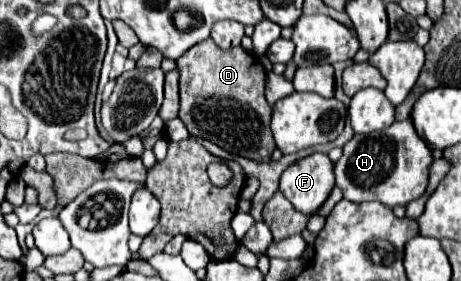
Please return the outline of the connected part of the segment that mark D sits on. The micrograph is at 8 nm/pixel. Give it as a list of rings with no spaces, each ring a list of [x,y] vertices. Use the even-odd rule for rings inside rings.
[[[206,39],[198,43],[196,47],[192,47],[190,51],[186,51],[186,55],[182,55],[182,59],[176,61],[178,73],[180,73],[180,115],[178,117],[182,119],[190,135],[208,139],[232,155],[240,155],[240,157],[262,163],[270,159],[276,145],[274,145],[272,131],[270,131],[272,107],[264,99],[266,75],[250,77],[250,67],[254,63],[256,59],[250,53],[246,53],[240,45],[230,51],[218,51],[212,39]]]

